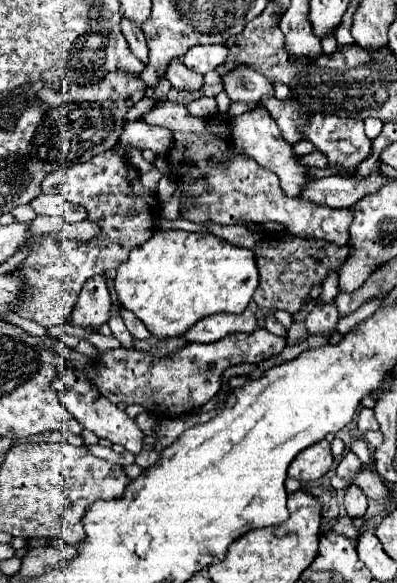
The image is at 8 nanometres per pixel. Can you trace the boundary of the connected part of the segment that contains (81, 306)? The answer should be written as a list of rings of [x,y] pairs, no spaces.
[[[96,274],[88,282],[84,282],[76,308],[72,312],[72,324],[98,328],[100,324],[108,322],[110,316],[108,312],[110,312],[110,292],[106,286],[106,276]]]

